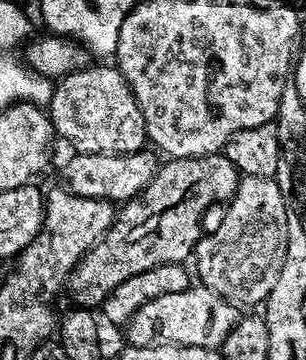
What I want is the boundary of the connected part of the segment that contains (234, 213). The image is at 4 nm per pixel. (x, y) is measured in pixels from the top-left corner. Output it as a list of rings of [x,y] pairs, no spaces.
[[[242,175],[234,196],[225,204],[226,212],[214,232],[203,234],[194,249],[192,263],[198,266],[196,279],[239,309],[265,304],[286,260],[288,217],[277,178]]]

